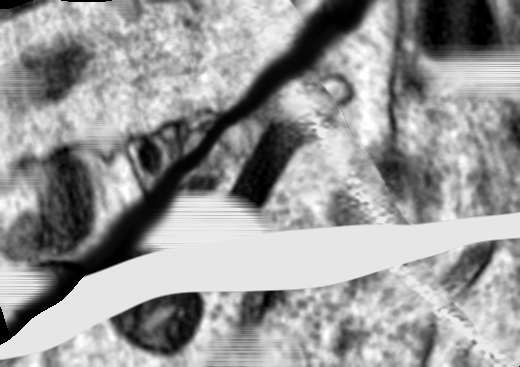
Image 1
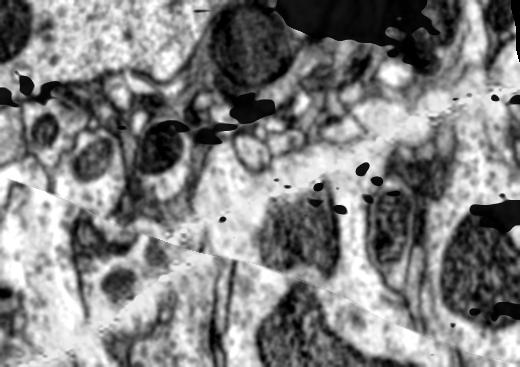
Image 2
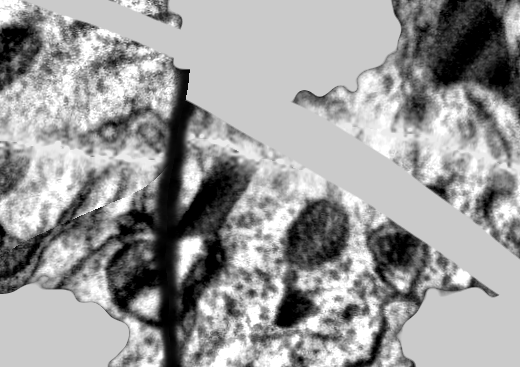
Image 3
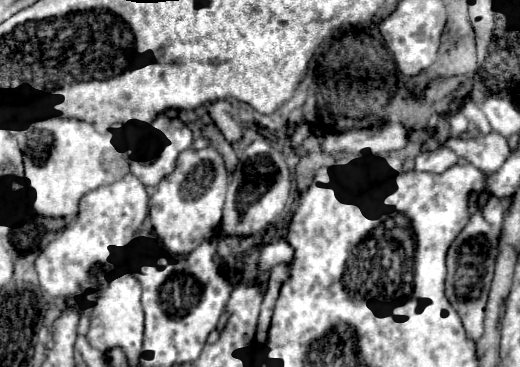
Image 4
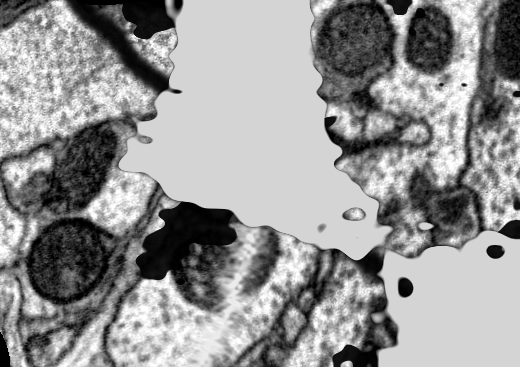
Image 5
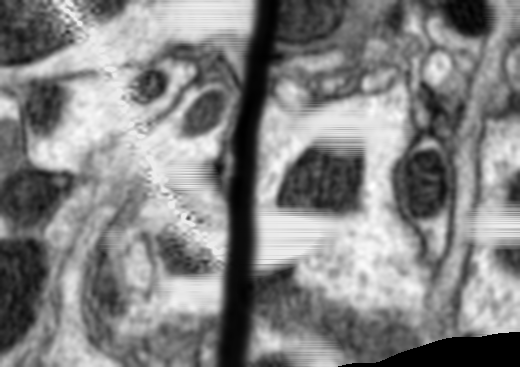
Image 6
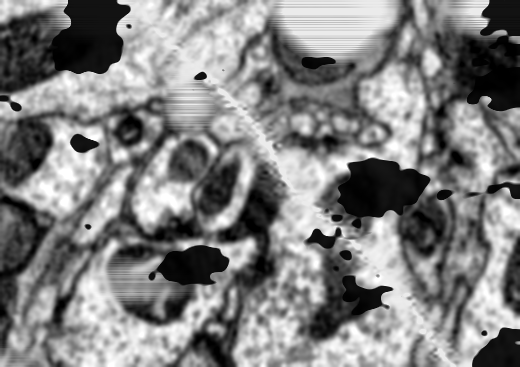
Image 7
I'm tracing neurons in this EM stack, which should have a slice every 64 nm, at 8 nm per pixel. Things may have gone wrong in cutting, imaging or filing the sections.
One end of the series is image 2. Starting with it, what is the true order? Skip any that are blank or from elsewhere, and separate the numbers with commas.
2, 4, 6, 7, 3, 1, 5

